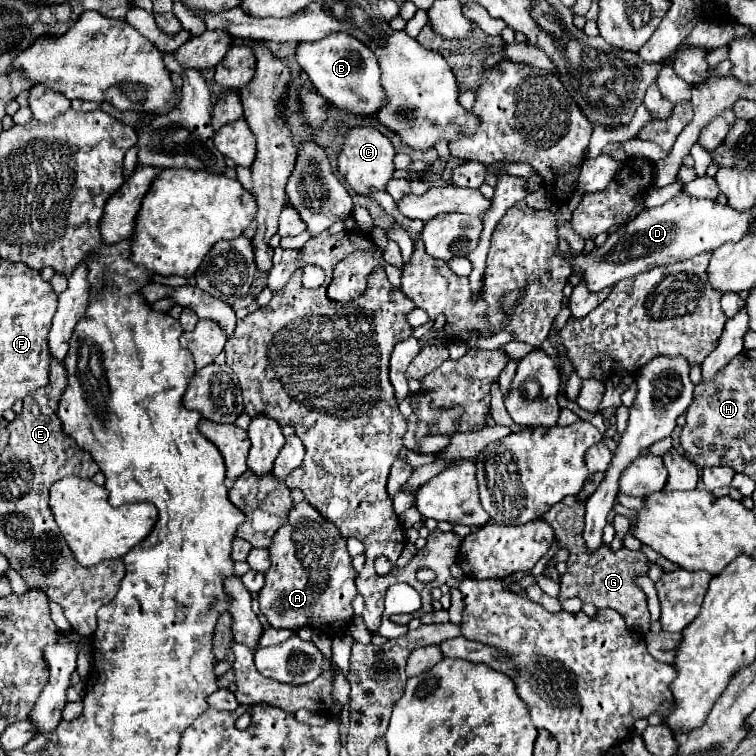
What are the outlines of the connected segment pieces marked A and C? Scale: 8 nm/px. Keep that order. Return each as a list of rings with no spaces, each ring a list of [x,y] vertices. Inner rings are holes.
[[[295,504],[293,512],[289,512],[289,524],[277,530],[269,552],[271,568],[265,572],[265,586],[259,592],[259,606],[269,624],[289,630],[307,624],[313,630],[329,630],[329,636],[345,630],[353,618],[351,602],[357,596],[357,574],[337,528],[311,504]]]
[[[363,126],[361,128],[353,128],[345,136],[345,144],[343,144],[343,150],[341,150],[339,160],[337,160],[339,174],[343,176],[343,180],[347,182],[347,186],[355,194],[371,198],[373,196],[371,190],[385,192],[387,182],[393,178],[393,172],[395,172],[393,158],[395,158],[395,154],[397,152],[395,152],[391,140],[385,138],[379,130],[375,130],[375,128],[363,128]]]

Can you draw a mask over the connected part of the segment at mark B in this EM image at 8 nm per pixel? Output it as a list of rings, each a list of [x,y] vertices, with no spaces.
[[[335,32],[329,34],[325,40],[317,42],[301,42],[295,50],[297,64],[307,72],[309,80],[317,88],[317,92],[327,98],[333,106],[361,116],[371,118],[375,116],[377,108],[385,104],[383,88],[381,88],[381,72],[377,64],[377,56],[373,56],[371,48],[359,42],[357,38],[349,36],[347,32]]]

